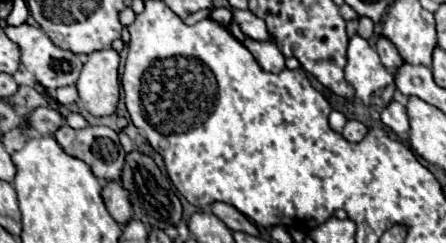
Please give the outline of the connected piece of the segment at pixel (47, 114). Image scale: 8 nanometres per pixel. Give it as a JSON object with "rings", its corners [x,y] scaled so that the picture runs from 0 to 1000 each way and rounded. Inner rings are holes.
{"rings":[[[85,444],[63,477],[63,519],[81,527],[94,551],[121,551],[135,519],[148,510],[148,461],[121,444]]]}

